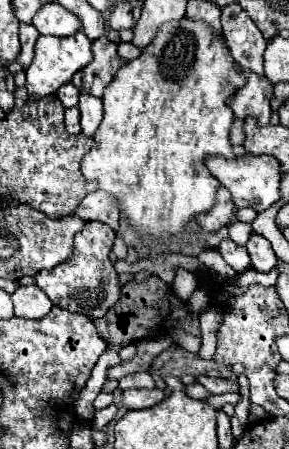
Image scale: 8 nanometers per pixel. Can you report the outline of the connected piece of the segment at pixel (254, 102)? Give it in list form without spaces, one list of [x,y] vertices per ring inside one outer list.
[[[245,71],[245,77],[247,77],[245,87],[241,87],[229,99],[229,107],[233,109],[237,119],[255,117],[257,123],[267,125],[271,117],[269,101],[271,101],[273,85],[265,77],[257,77],[255,73],[249,73],[249,71]]]

